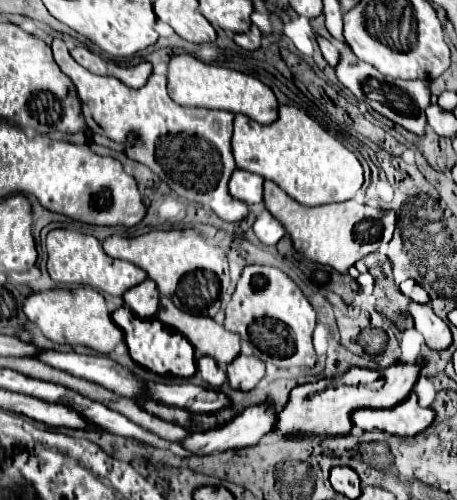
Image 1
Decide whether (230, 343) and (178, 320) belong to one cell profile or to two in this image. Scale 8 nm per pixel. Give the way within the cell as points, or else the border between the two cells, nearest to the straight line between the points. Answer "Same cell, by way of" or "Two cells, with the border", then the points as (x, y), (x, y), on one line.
Same cell, by way of (202, 333)

